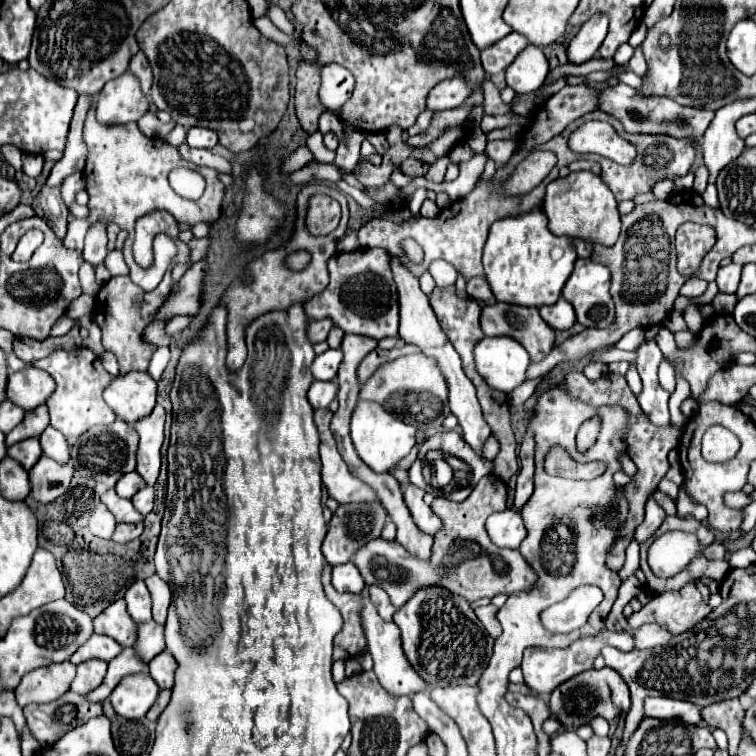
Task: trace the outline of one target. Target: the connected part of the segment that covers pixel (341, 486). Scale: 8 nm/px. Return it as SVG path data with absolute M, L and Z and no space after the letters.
M317 409L315 411L315 425L319 429L321 437L321 479L323 485L327 487L327 493L337 501L337 503L371 503L379 501L377 493L363 483L359 477L355 477L347 463L341 459L335 439L331 435L331 417L333 413L329 409Z

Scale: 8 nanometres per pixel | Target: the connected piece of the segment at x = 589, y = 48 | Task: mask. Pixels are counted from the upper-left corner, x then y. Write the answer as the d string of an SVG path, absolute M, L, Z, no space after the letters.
M595 13L587 23L583 23L579 33L571 39L567 47L569 63L579 65L579 63L589 61L599 49L599 45L603 43L607 35L607 27L609 27L609 21L607 21L607 15L603 13Z

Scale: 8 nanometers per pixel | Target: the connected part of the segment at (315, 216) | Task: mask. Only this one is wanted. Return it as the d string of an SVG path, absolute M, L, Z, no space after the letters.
M315 195L309 199L307 227L313 235L329 235L341 219L341 207L327 195Z

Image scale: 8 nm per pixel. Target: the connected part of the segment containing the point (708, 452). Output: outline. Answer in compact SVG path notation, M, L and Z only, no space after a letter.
M713 427L703 435L703 457L707 461L727 461L739 451L739 439L725 427Z

